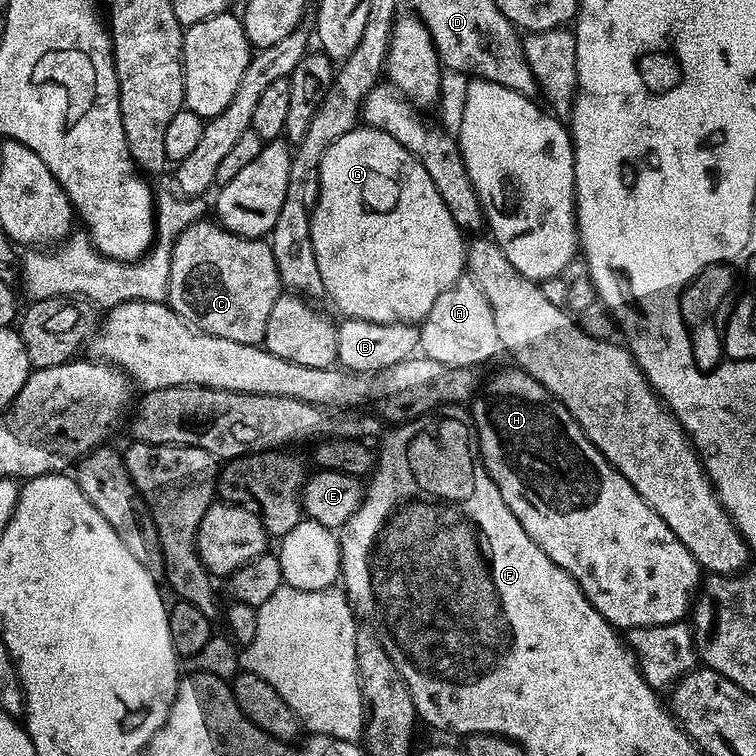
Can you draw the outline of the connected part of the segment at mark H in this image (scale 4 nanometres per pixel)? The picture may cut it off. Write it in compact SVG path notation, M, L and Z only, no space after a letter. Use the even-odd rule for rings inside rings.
M509 366L505 372L494 373L485 384L483 381L482 387L470 401L470 419L474 429L475 443L479 447L480 458L484 461L484 468L492 475L492 480L498 486L506 506L510 506L514 518L518 518L522 530L526 530L526 534L530 534L532 541L559 568L566 570L570 574L570 578L574 578L574 582L580 587L584 597L594 606L594 610L598 610L598 614L602 614L602 618L606 618L613 628L627 630L642 626L674 624L683 621L689 615L694 603L694 593L702 580L700 565L696 563L690 550L686 550L686 546L682 546L682 542L678 542L674 530L670 530L670 526L666 526L666 522L662 522L658 513L636 493L634 486L630 486L630 482L626 482L624 475L589 442L576 419L570 414L570 410L566 410L566 406L562 406L560 400L550 395L533 376L526 374L521 368Z

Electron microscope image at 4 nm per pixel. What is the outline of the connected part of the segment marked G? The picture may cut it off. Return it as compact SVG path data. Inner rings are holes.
M358 126L342 134L342 138L338 138L338 142L334 142L330 150L326 150L320 167L320 193L316 199L316 207L312 209L310 238L314 242L314 258L318 258L318 274L322 274L324 296L332 299L333 306L341 312L339 315L349 320L419 325L420 321L426 318L426 314L430 314L430 306L434 306L438 294L442 294L442 290L449 288L466 272L465 233L456 225L454 218L450 218L450 210L446 210L446 202L442 202L442 194L438 194L434 182L430 182L430 174L426 174L422 162L418 162L418 158L414 158L414 154L410 154L410 150L402 146L402 142L394 142L390 134L377 128Z

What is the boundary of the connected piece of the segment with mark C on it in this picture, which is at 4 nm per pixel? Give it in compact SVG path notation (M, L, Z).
M205 218L182 230L182 234L174 242L166 303L198 332L218 338L230 338L230 342L263 345L266 318L270 318L270 309L281 295L278 266L274 262L272 245L267 239L251 240L239 236L226 230L219 222Z

